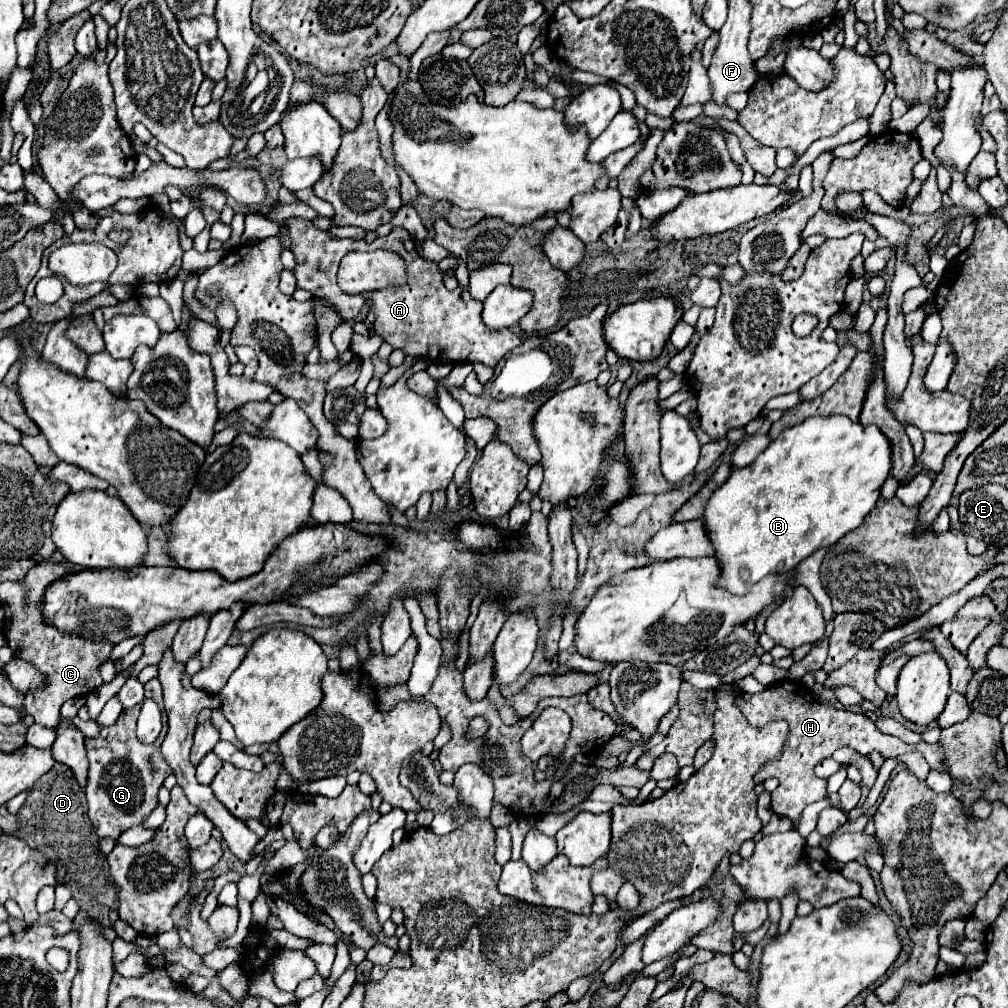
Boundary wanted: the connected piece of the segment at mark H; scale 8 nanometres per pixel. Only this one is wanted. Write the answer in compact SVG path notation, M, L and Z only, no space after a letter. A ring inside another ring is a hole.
M787 680L787 688L785 688L785 682L775 682L757 694L739 692L735 696L735 706L739 706L742 714L752 726L763 726L763 724L767 724L771 720L779 720L779 718L785 718L789 722L789 738L785 742L781 760L773 762L765 770L761 770L754 777L754 781L759 784L771 776L779 780L777 790L771 792L771 810L779 816L781 816L781 810L785 810L785 816L793 822L793 830L797 830L803 808L807 804L823 800L827 796L827 780L817 778L813 768L819 760L829 758L837 748L851 746L863 756L877 750L885 758L895 758L895 756L903 756L909 752L921 752L931 770L947 772L945 752L943 752L941 744L927 744L927 742L905 744L903 740L899 740L895 736L887 736L887 734L879 732L867 716L857 714L857 712L837 710L837 708L831 708L831 706L815 700L815 696L809 692L809 688L803 682Z

